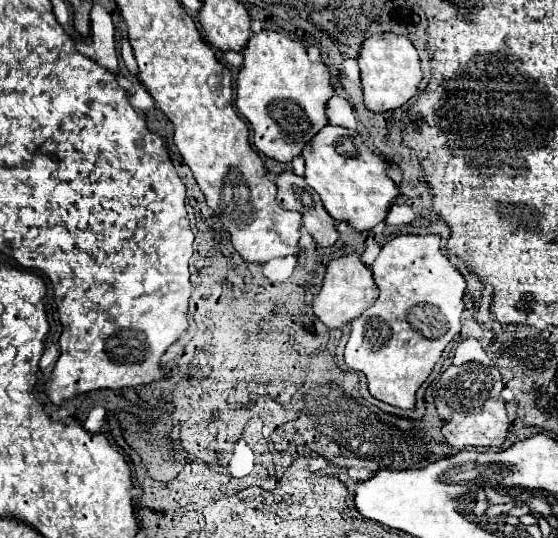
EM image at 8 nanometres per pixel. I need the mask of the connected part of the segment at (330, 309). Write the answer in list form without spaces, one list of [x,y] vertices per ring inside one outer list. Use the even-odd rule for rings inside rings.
[[[349,253],[327,265],[323,287],[313,301],[313,313],[329,329],[341,329],[343,325],[355,321],[355,317],[359,317],[377,297],[379,297],[379,289],[375,287],[371,271],[367,269],[367,265],[363,265],[357,253]]]

